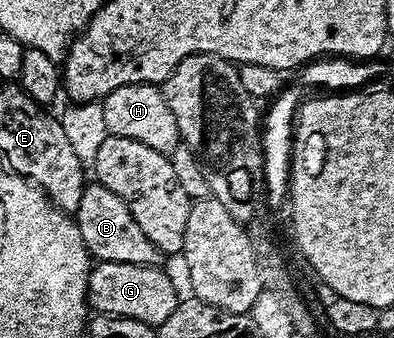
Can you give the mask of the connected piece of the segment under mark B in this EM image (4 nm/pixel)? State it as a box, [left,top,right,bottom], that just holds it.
[75,183,162,265]

